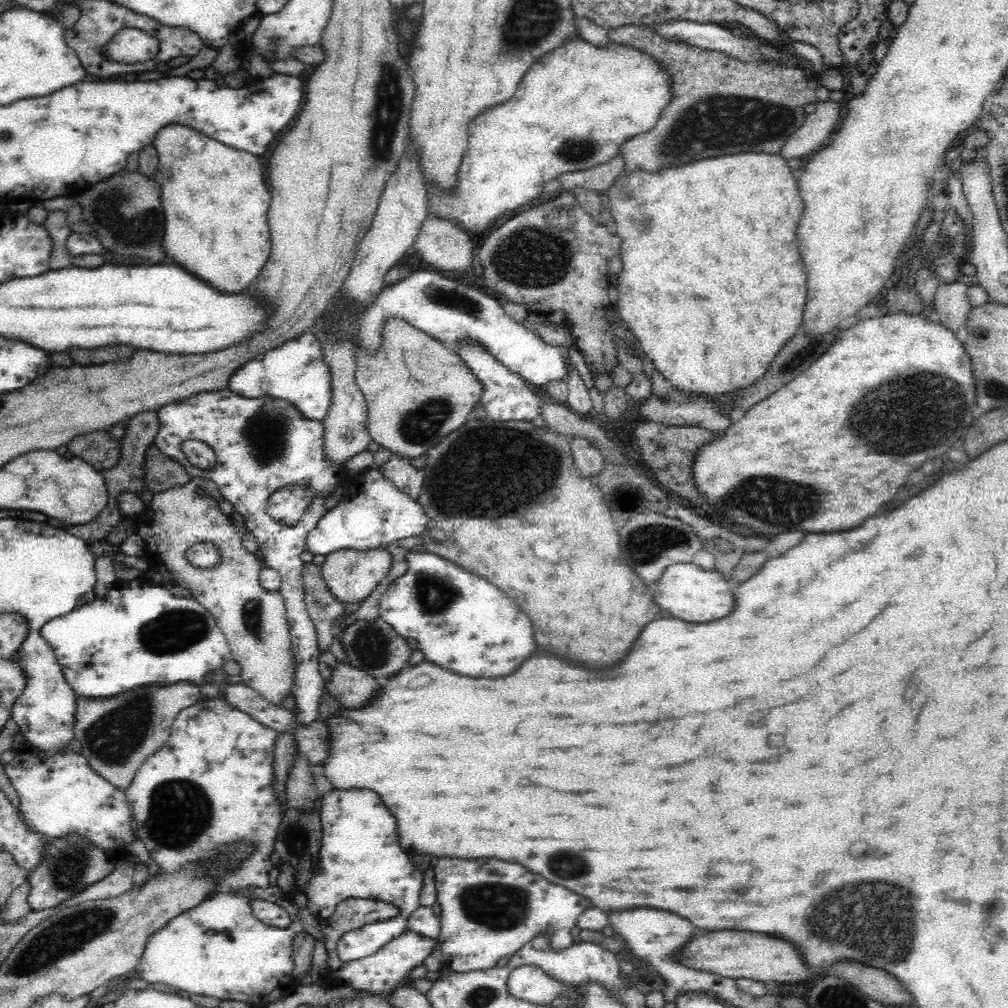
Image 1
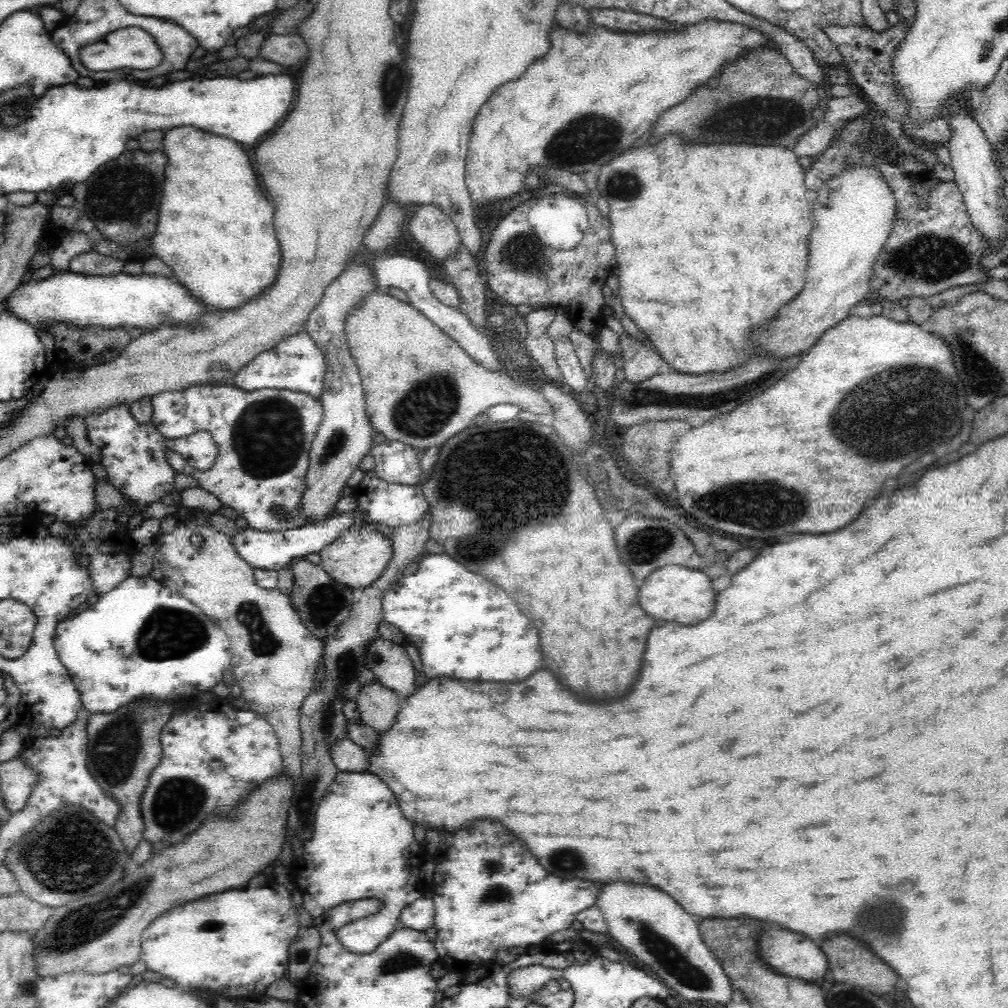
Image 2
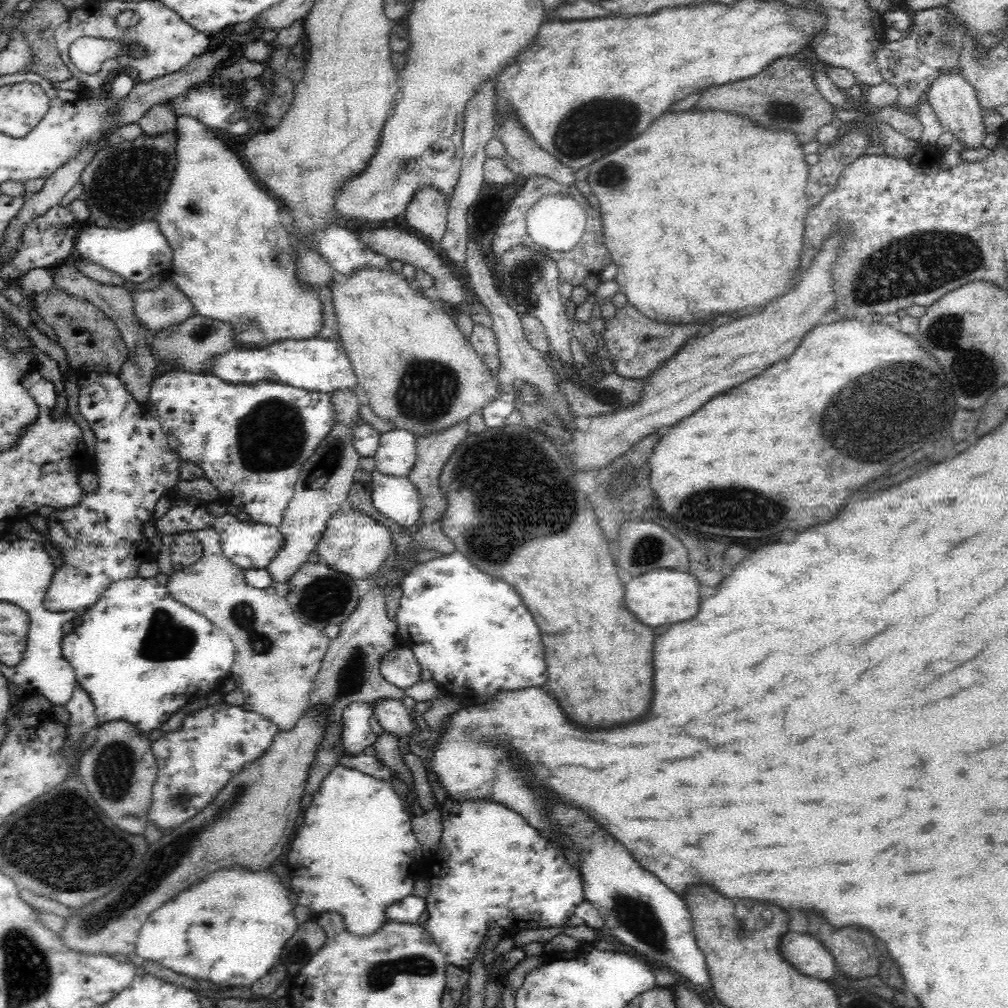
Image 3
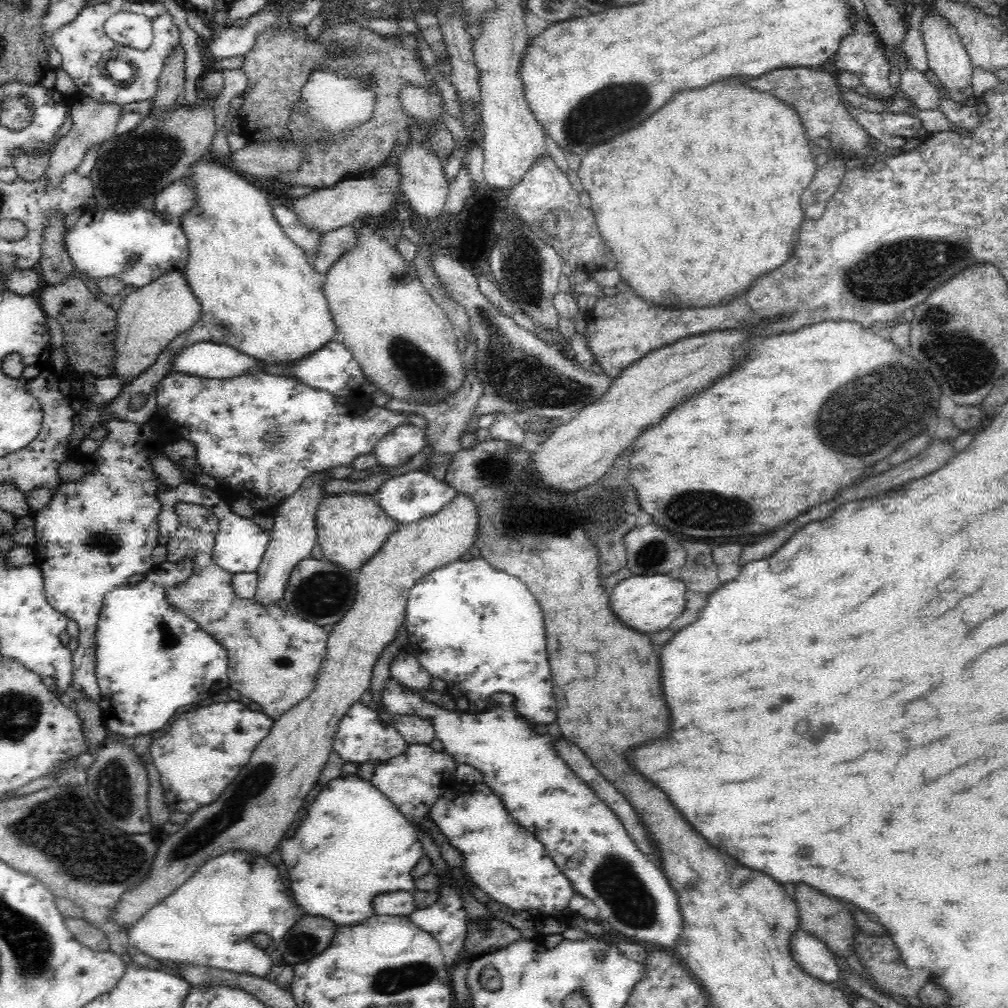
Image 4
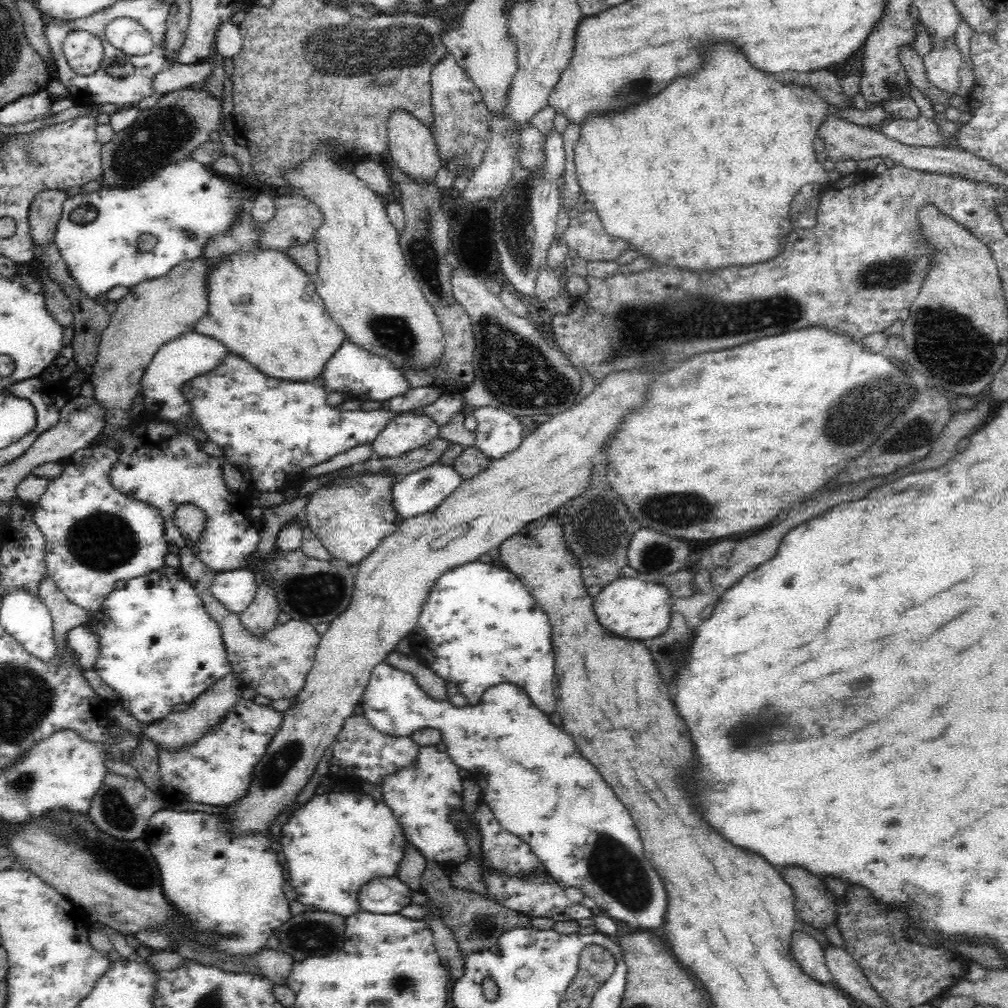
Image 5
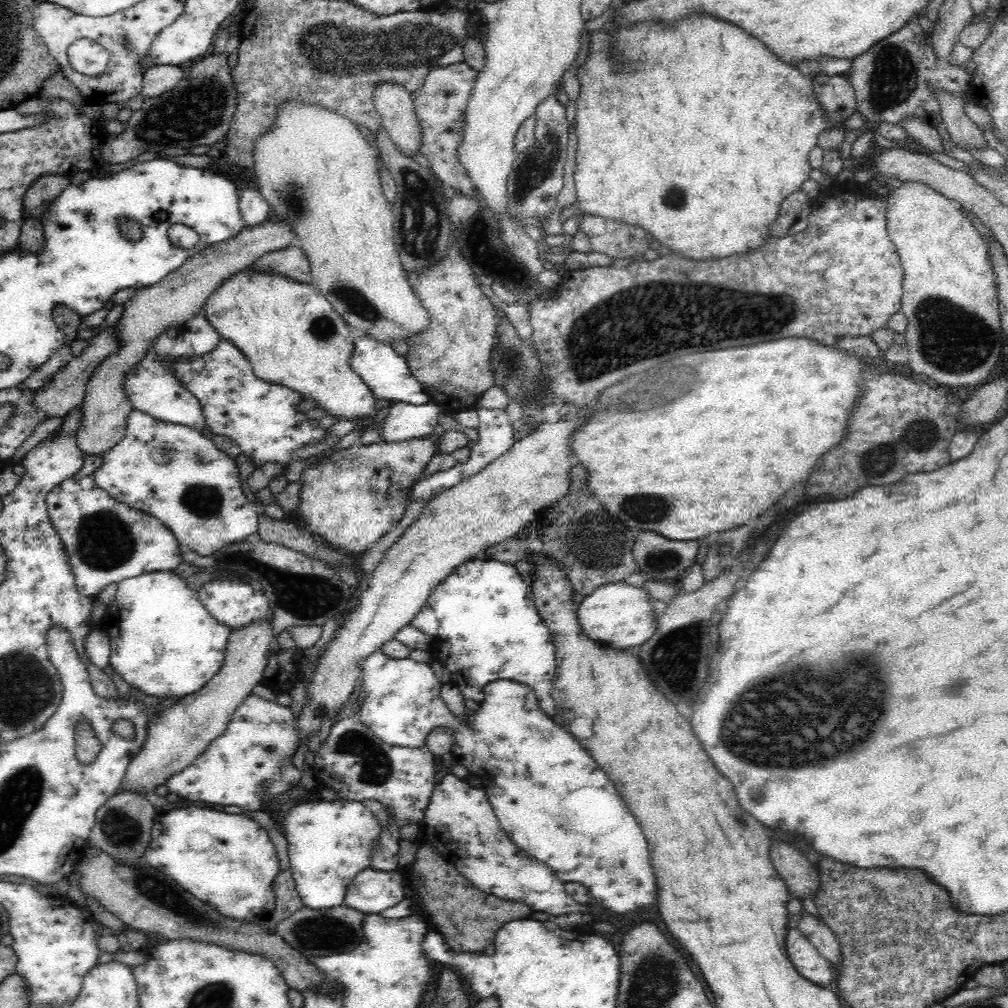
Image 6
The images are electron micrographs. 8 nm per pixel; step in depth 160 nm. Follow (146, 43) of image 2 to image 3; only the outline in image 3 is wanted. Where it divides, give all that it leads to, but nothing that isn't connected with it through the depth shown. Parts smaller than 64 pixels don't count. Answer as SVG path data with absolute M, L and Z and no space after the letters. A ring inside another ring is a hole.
M104 36L77 38L69 48L71 61L80 72L98 74L104 62L120 57L121 51L128 59L140 59L140 45L132 42L120 43L119 40L107 40Z

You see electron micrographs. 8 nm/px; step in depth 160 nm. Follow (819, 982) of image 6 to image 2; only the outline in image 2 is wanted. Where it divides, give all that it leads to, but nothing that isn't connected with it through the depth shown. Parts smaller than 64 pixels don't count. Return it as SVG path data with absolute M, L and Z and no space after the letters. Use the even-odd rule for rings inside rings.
M766 930L759 935L759 954L762 955L764 964L779 975L787 975L789 978L798 978L805 981L817 982L825 976L829 965L826 956L817 942L790 930Z

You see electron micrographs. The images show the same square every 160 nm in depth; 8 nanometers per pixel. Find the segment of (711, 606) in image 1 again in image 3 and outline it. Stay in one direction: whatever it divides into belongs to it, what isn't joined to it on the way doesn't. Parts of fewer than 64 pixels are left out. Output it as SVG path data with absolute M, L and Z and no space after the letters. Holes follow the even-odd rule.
M657 568L646 571L638 578L632 578L626 584L626 606L636 614L636 618L648 626L662 626L662 624L676 624L693 619L700 608L703 597L700 596L701 585L697 576L692 573L672 568Z

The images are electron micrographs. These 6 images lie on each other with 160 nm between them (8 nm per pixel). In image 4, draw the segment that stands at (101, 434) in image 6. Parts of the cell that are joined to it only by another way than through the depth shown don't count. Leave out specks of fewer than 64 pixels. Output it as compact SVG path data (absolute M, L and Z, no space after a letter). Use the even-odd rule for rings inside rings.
M399 157L396 162L389 159L383 165L378 165L368 174L362 175L354 179L346 179L332 185L330 188L318 189L317 191L304 195L294 201L292 206L293 212L296 214L298 221L305 225L305 228L312 229L313 232L328 232L334 229L342 228L346 225L351 225L357 219L372 218L381 219L392 210L392 206L397 206L402 202L402 196L398 194L401 191L401 176L400 176ZM172 270L154 282L123 297L117 310L117 335L113 339L114 376L124 384L142 374L168 344L192 328L200 316L200 303L188 287L182 270Z

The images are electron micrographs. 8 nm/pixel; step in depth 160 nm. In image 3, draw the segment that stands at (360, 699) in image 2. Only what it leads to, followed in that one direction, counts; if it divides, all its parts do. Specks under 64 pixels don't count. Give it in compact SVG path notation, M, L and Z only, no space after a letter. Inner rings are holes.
M376 698L370 703L372 723L377 731L386 731L396 736L410 734L414 724L407 701L396 698Z

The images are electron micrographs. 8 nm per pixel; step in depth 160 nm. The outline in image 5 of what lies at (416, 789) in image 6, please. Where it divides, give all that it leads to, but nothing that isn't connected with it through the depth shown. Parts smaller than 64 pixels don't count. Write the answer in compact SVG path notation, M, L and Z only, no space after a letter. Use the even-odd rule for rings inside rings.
M350 715L334 739L333 755L329 761L329 777L332 780L342 780L352 786L362 780L379 786L387 774L414 765L420 747L410 737L381 733L364 715Z

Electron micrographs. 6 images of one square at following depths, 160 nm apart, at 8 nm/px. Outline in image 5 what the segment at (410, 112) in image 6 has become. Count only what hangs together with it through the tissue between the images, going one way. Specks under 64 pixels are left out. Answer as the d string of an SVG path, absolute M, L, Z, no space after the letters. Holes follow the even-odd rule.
M397 108L389 115L388 126L388 158L396 163L396 167L414 183L418 185L436 185L440 181L440 174L444 171L439 159L436 141L428 127L402 108Z

